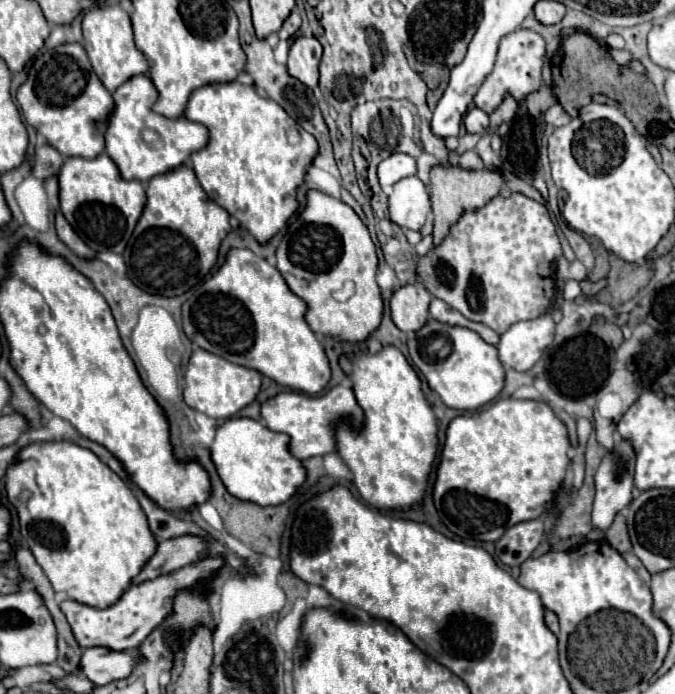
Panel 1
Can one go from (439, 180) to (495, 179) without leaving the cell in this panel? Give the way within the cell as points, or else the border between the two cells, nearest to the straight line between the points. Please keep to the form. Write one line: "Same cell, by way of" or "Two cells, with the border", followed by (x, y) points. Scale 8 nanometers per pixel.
Same cell, by way of (467, 183)

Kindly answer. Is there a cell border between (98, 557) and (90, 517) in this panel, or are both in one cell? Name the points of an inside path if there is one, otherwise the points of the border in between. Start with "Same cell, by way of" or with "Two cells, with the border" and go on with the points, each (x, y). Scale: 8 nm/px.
Same cell, by way of (105, 552)

